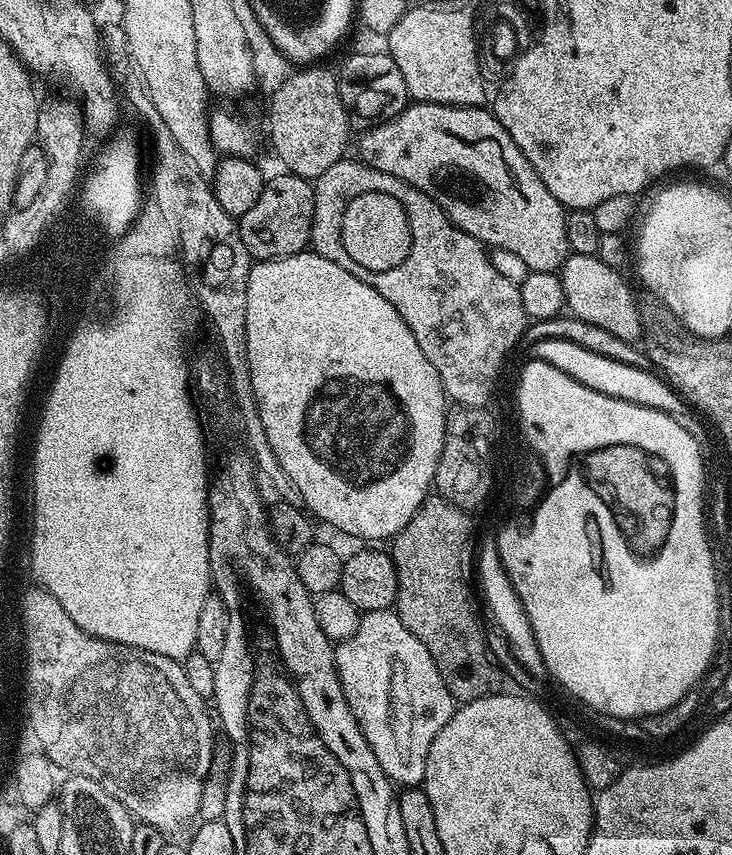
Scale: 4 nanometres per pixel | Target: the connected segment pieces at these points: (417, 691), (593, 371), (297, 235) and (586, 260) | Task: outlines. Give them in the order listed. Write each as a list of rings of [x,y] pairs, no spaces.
[[[374,610],[361,615],[358,630],[350,638],[339,641],[334,651],[346,702],[366,742],[374,750],[374,758],[378,758],[382,770],[393,785],[404,788],[423,785],[430,742],[438,738],[438,730],[450,722],[458,707],[450,690],[446,690],[446,682],[442,682],[442,674],[438,674],[438,666],[434,666],[434,658],[430,658],[430,650],[426,650],[426,646],[422,646],[422,642],[418,642],[418,638],[414,638],[406,626],[402,626],[396,611]]]
[[[538,342],[531,345],[530,356],[562,370],[562,374],[574,378],[582,386],[598,394],[606,394],[610,398],[618,398],[638,406],[656,404],[656,408],[668,408],[668,412],[680,412],[686,406],[680,393],[655,371],[636,371],[636,369],[624,368],[624,364],[619,362],[610,362],[602,367],[597,356],[592,356],[592,352],[587,352],[583,346],[573,346],[571,342]]]
[[[287,170],[281,173],[265,179],[264,189],[254,206],[238,218],[241,242],[256,262],[293,256],[305,251],[312,242],[316,193],[313,181]]]
[[[569,255],[563,268],[559,269],[558,275],[562,282],[567,311],[575,319],[598,326],[602,330],[614,334],[614,338],[622,338],[629,342],[641,339],[638,299],[636,300],[635,294],[632,293],[631,286],[620,277],[621,273],[615,268],[606,266],[606,262],[602,262],[599,255]]]

